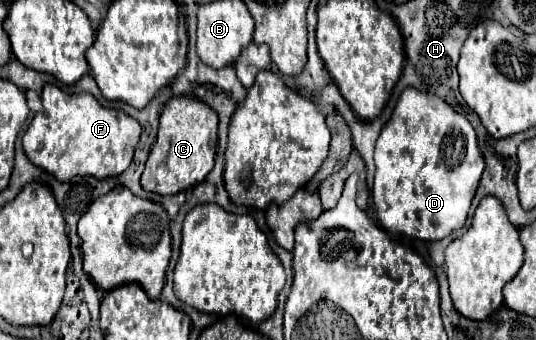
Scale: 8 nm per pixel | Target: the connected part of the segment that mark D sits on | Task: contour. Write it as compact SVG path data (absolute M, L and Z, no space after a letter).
M405 88L401 92L391 120L379 134L375 146L375 164L377 170L373 182L373 204L379 224L387 232L399 232L429 242L441 240L453 230L465 226L477 184L485 168L485 160L477 146L475 128L469 124L469 120L455 112L439 96L431 96L415 88Z

